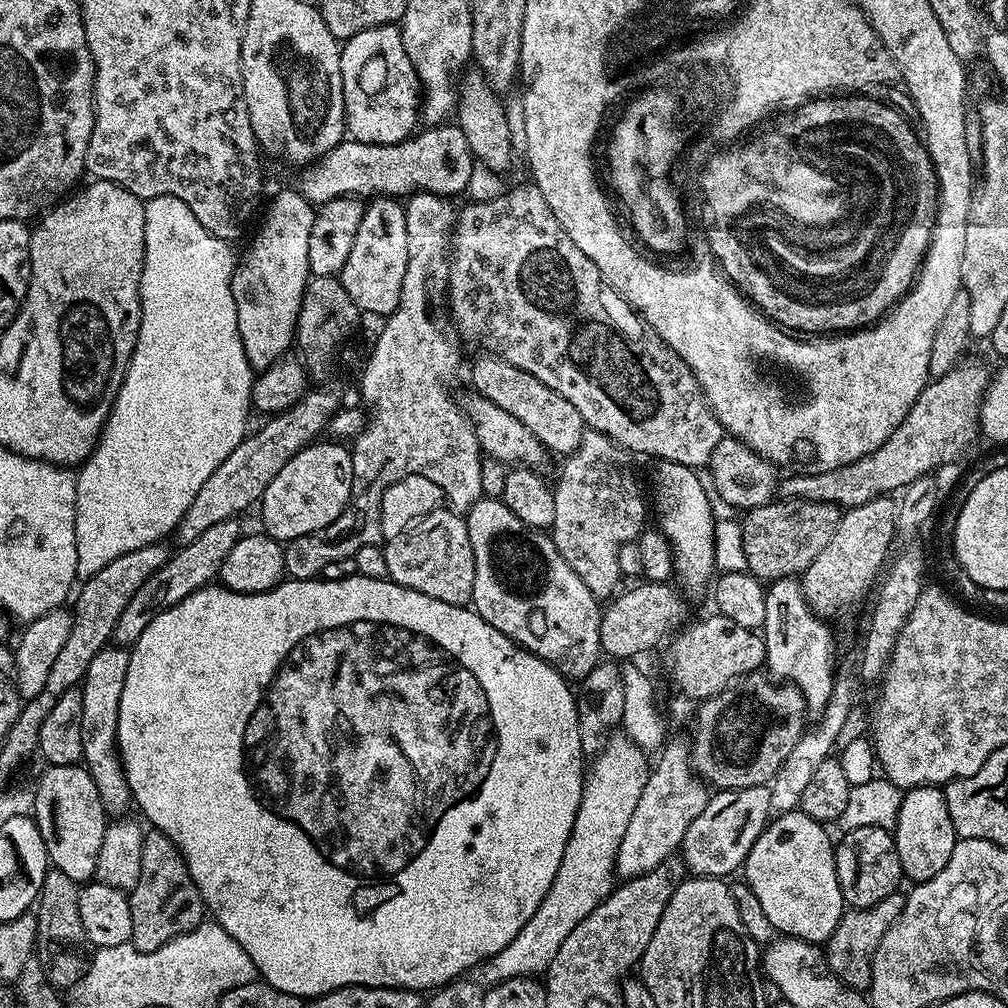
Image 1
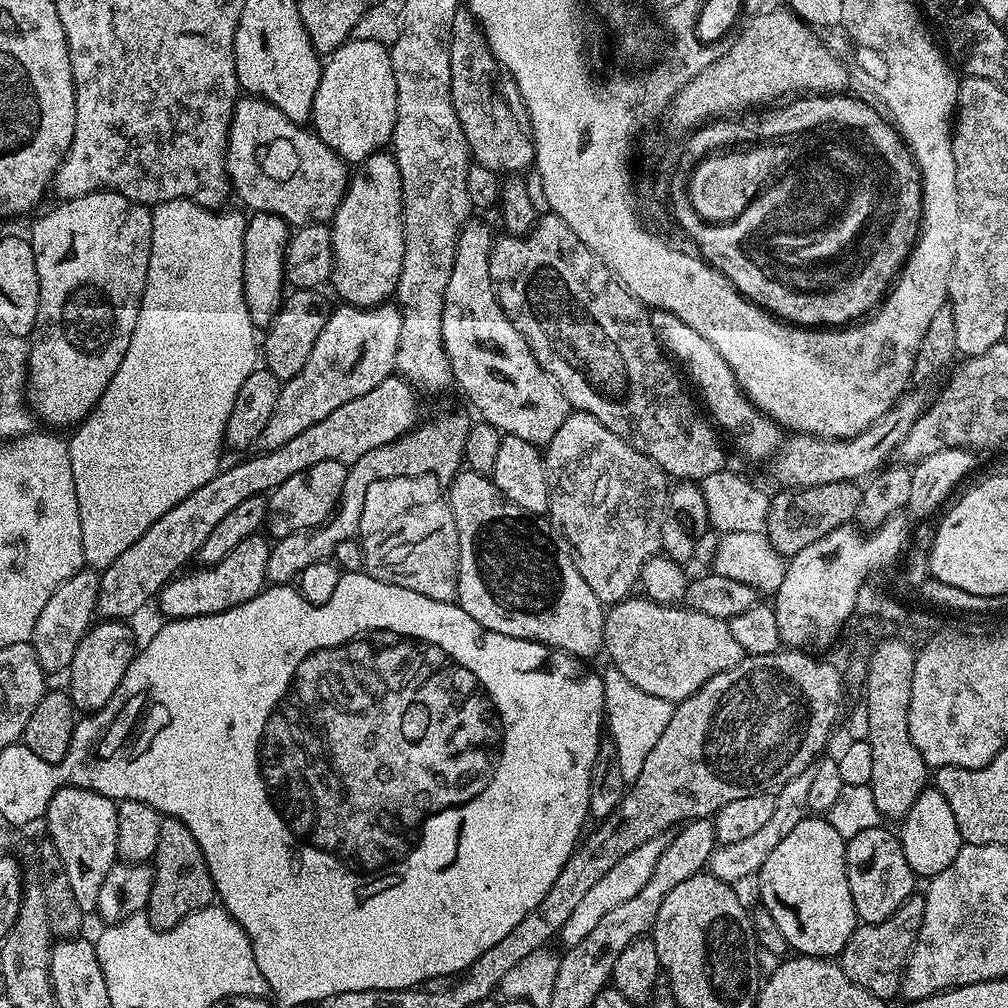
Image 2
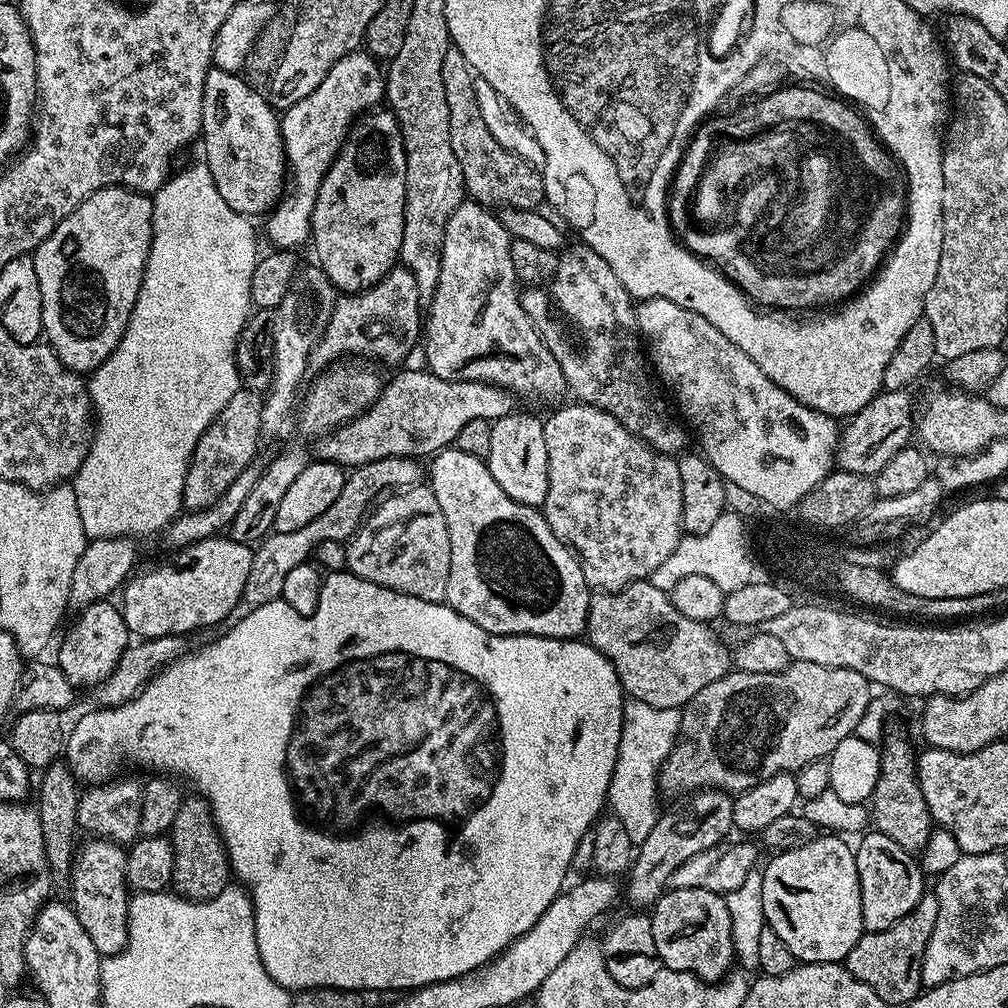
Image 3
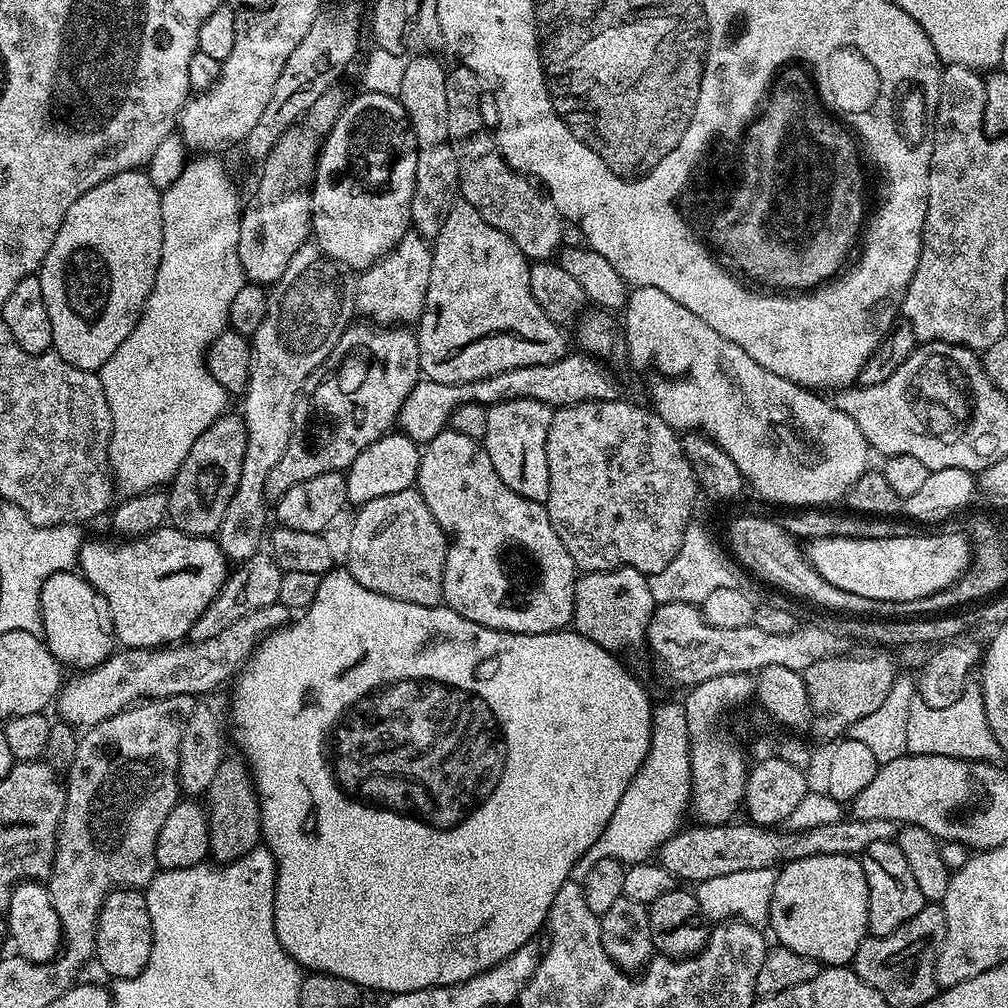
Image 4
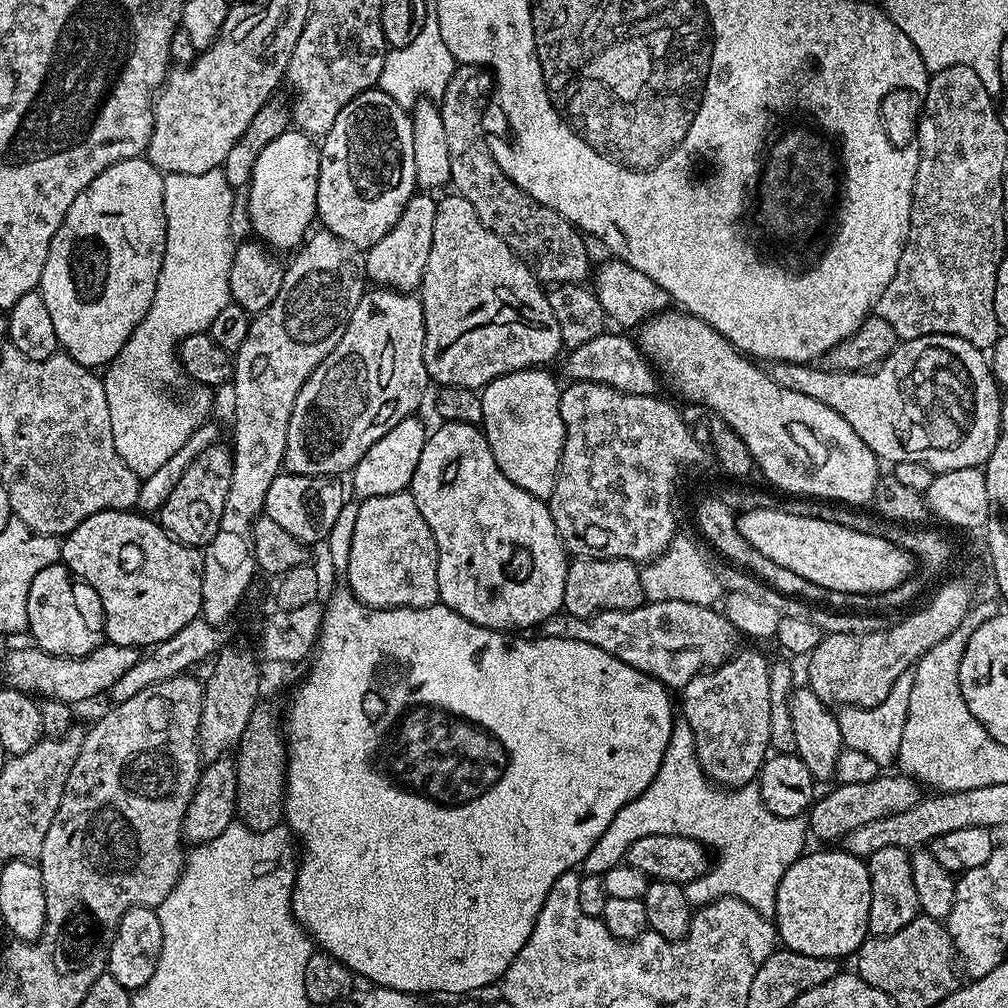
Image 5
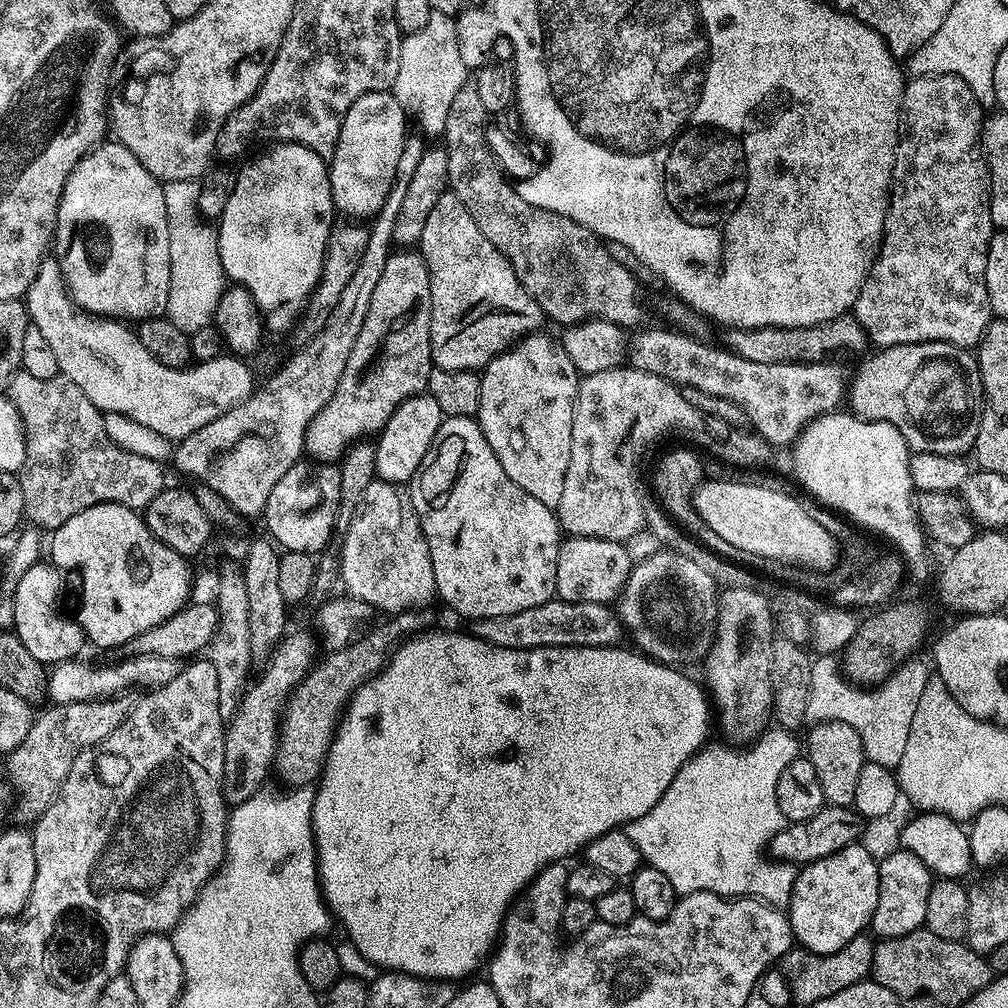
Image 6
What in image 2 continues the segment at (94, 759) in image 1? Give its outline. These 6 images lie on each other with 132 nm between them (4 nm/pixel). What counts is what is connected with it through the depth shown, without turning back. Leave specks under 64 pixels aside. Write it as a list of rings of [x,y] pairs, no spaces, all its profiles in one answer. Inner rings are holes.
[[[101,619],[78,642],[78,650],[74,650],[74,658],[66,669],[68,685],[66,691],[72,699],[72,705],[84,714],[97,712],[104,708],[110,698],[114,698],[114,690],[118,690],[118,682],[122,682],[122,674],[130,666],[138,651],[138,644],[132,641],[131,623],[123,620]]]

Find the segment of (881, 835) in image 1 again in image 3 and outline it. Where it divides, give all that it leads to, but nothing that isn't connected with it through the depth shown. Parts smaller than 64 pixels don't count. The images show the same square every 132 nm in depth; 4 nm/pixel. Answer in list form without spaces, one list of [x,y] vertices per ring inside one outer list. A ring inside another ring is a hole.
[[[868,830],[859,837],[860,845],[855,845],[858,882],[862,898],[862,922],[865,932],[890,930],[894,922],[906,918],[926,891],[926,873],[920,867],[919,859],[913,853],[902,850],[898,842],[886,838],[886,834]]]

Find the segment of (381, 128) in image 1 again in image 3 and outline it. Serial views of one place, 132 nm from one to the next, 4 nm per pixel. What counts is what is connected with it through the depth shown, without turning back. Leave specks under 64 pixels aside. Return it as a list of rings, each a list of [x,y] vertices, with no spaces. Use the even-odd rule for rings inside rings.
[[[357,50],[338,58],[334,66],[330,66],[330,74],[322,78],[322,82],[311,94],[306,94],[302,102],[294,102],[294,106],[283,109],[279,117],[281,140],[284,143],[287,167],[290,169],[290,187],[286,194],[280,197],[279,203],[267,213],[268,240],[276,250],[296,250],[299,244],[307,245],[312,234],[312,215],[316,205],[316,191],[320,188],[322,178],[330,170],[334,158],[340,153],[346,139],[346,133],[354,121],[365,112],[375,109],[376,104],[385,99],[386,76],[375,56],[369,56],[367,51]]]

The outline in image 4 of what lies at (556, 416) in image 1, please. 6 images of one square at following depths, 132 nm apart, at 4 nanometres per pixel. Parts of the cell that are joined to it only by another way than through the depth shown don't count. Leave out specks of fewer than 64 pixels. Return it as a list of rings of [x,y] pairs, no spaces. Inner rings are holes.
[[[463,202],[453,204],[450,214],[446,214],[446,222],[442,222],[442,230],[436,235],[432,244],[430,286],[426,290],[424,312],[420,315],[418,327],[415,329],[421,373],[434,382],[465,384],[493,376],[499,372],[514,370],[518,366],[549,364],[555,360],[561,360],[566,354],[564,336],[560,332],[563,332],[561,325],[555,324],[542,310],[542,306],[538,306],[538,302],[534,302],[534,294],[530,294],[530,262],[522,254],[522,250],[518,250],[518,246],[514,246],[514,242],[510,242],[510,238],[506,238],[506,234],[502,234],[502,230],[494,230],[494,226],[490,226],[490,222],[486,222],[486,218],[482,218],[482,214],[478,214],[478,210],[474,210],[474,206]]]

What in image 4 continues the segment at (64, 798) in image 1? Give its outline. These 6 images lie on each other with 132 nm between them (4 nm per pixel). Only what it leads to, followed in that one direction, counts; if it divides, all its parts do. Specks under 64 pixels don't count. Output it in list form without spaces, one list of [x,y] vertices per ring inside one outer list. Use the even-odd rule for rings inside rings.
[[[116,888],[104,900],[102,910],[98,914],[96,923],[96,955],[95,963],[100,963],[100,968],[106,975],[112,976],[113,981],[134,978],[142,974],[146,962],[150,958],[152,949],[152,927],[150,926],[150,910],[146,910],[146,898],[143,891],[134,888]]]

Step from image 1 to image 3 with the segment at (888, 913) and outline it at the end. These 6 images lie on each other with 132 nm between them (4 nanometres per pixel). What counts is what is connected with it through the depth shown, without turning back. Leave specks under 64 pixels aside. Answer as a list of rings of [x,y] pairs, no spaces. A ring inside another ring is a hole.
[[[925,891],[924,897],[890,930],[865,932],[860,940],[850,950],[846,961],[848,972],[858,978],[858,982],[866,982],[882,1002],[889,1006],[907,1006],[909,1002],[919,996],[922,991],[920,971],[922,958],[926,954],[926,942],[930,942],[930,934],[934,934],[934,922],[938,922],[938,898],[935,891]]]

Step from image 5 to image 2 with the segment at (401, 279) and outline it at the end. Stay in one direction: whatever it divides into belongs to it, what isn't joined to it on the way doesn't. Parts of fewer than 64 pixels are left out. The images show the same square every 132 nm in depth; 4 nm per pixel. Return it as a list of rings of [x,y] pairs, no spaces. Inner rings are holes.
[[[385,302],[376,308],[353,308],[339,306],[328,313],[326,326],[322,326],[322,334],[314,342],[314,350],[310,350],[310,358],[306,358],[306,366],[294,374],[294,378],[283,381],[278,402],[274,405],[274,414],[270,414],[270,422],[266,430],[262,430],[258,441],[260,452],[278,450],[278,446],[286,446],[290,438],[298,438],[302,430],[314,426],[314,422],[322,422],[326,414],[334,414],[338,406],[345,402],[354,402],[354,398],[362,398],[369,390],[374,390],[378,382],[396,372],[396,355],[398,354],[398,338],[402,334],[402,311],[395,303]]]

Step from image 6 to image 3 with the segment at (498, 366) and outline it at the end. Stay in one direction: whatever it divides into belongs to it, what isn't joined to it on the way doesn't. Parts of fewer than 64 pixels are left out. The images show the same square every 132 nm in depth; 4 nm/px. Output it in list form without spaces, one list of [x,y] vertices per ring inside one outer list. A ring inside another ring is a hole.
[[[514,410],[502,418],[492,421],[490,450],[486,463],[494,482],[514,498],[531,508],[543,505],[548,489],[548,459],[546,458],[546,434],[544,420],[528,412]]]

